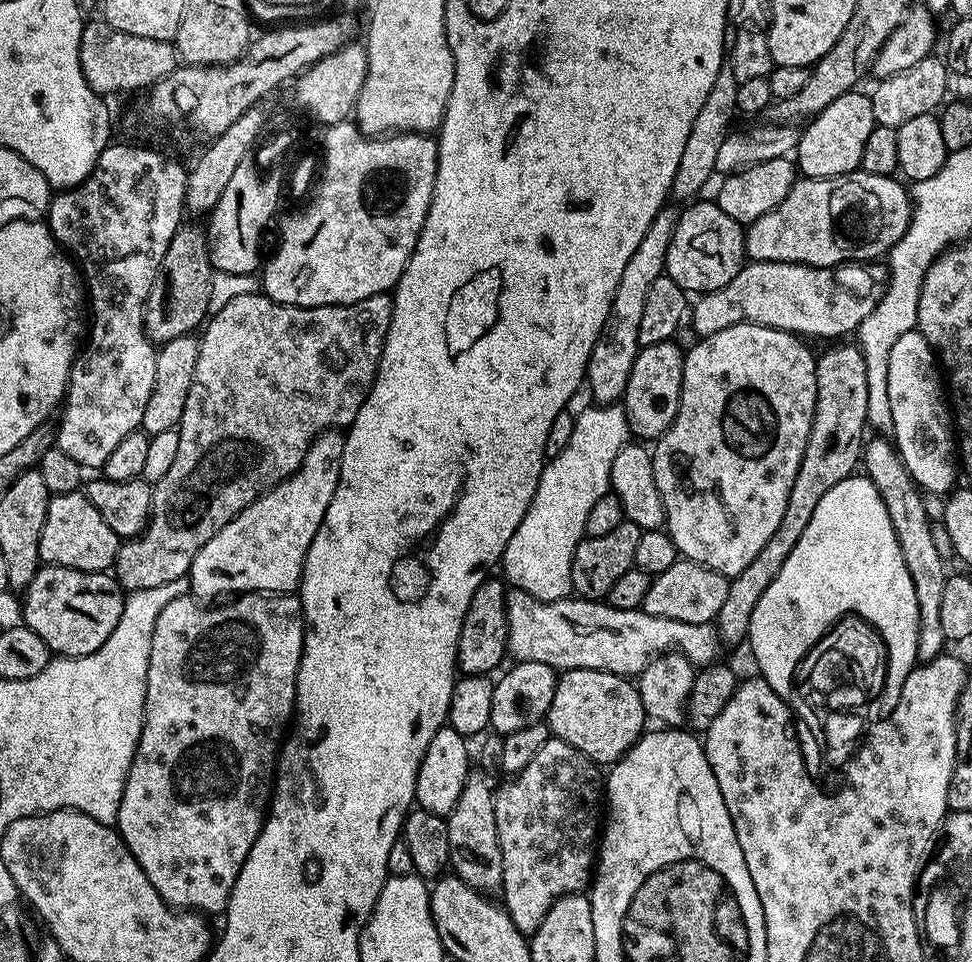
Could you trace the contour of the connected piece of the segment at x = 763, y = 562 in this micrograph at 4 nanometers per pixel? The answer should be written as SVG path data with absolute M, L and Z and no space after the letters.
M848 342L833 343L825 347L828 349L824 353L816 356L816 409L810 426L810 438L798 466L794 486L790 486L790 499L786 502L786 511L782 513L782 522L778 522L778 530L774 530L770 542L762 546L758 558L754 558L742 574L731 577L726 602L722 602L722 610L714 621L714 627L725 645L743 645L747 641L750 618L754 614L754 606L758 606L758 598L762 598L766 586L774 582L782 562L790 558L790 550L794 550L798 538L802 538L802 530L806 530L818 502L822 502L822 494L834 490L838 482L853 475L861 463L866 443L864 432L868 428L866 358L862 358L855 343L844 343Z

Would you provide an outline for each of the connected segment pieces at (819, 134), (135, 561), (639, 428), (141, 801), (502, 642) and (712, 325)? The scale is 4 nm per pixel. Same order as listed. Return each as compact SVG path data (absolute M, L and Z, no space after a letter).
M853 90L842 94L842 98L834 98L834 102L826 106L826 110L807 121L808 129L805 127L801 131L794 153L795 163L805 177L821 180L831 176L845 176L860 168L866 138L870 138L870 130L877 126L872 97L867 91L860 91Z
M260 292L254 294L242 294L238 298L234 298L231 302L226 302L226 306L222 306L222 310L211 313L210 319L203 325L202 331L199 333L198 339L198 366L194 366L194 382L190 386L190 392L186 397L185 410L182 411L181 420L178 425L180 437L178 438L178 455L174 457L174 466L170 466L170 470L166 470L166 474L162 479L155 481L152 489L152 516L148 519L148 525L144 531L135 538L128 538L121 543L116 562L114 565L114 575L120 581L120 587L133 592L134 590L146 590L150 586L162 586L166 582L174 582L174 578L182 578L188 576L192 571L192 563L198 554L198 550L202 550L202 546L206 546L206 542L210 542L210 538L214 538L214 534L218 534L218 530L222 530L222 526L229 524L236 515L242 510L246 510L246 506L250 506L250 502L254 502L264 492L269 492L276 484L281 484L286 478L290 478L298 470L298 466L302 466L302 458L306 458L306 450L310 450L310 446L316 441L317 436L322 432L329 430L344 430L348 425L354 422L354 418L358 414L358 410L362 406L362 402L368 396L369 390L372 388L373 382L376 380L376 371L380 365L382 358L382 350L386 342L386 334L390 330L390 318L392 317L392 296L389 293L374 294L370 298L362 298L357 304L327 304L326 306L318 306L317 308L299 308L293 304L276 304L269 296L265 296Z
M675 339L654 342L654 346L641 348L634 358L634 370L630 370L630 382L626 382L622 403L628 419L628 431L641 441L659 440L678 414L682 394L685 349L679 348L676 343Z
M185 594L174 598L174 602L169 602L162 609L162 614L158 614L158 622L154 622L154 638L150 646L150 662L146 674L144 725L124 783L122 802L118 806L114 825L160 897L177 910L191 910L201 914L223 913L227 909L234 882L238 882L238 874L242 870L242 862L246 862L246 854L250 854L250 846L254 846L264 825L272 799L276 762L296 707L296 679L306 631L299 595L240 594L233 600L236 600L233 604L212 608L216 606L205 606L201 601Z
M489 578L474 590L470 606L466 606L466 618L462 618L462 630L456 643L456 662L465 676L488 676L503 662L508 650L508 594L503 579Z
M755 262L745 263L726 286L722 286L713 292L705 292L700 300L691 305L690 324L696 331L697 337L709 336L718 330L726 330L735 324L761 324L767 328L781 328L784 332L793 333L801 338L808 336L821 336L824 342L832 342L837 338L844 338L847 334L855 333L856 328L874 310L874 306L884 296L886 283L886 268L883 263L869 263L862 274L866 280L865 290L858 290L850 284L844 284L842 276L836 268L811 268L808 264L791 264L790 262Z

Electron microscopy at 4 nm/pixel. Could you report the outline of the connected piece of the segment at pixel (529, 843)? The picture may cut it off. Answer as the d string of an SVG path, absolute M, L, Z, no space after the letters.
M549 738L546 746L534 754L534 759L522 770L509 784L504 784L495 789L494 795L494 818L498 826L498 842L502 846L502 874L504 875L504 886L502 889L502 907L510 914L514 926L525 934L531 934L538 930L542 918L550 910L550 906L558 898L563 896L575 896L583 893L591 885L594 879L594 865L598 855L598 837L602 832L602 772L596 763L588 756L584 756L573 744L567 744L555 738Z

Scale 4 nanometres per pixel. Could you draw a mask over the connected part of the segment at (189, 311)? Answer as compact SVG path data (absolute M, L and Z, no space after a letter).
M181 223L174 238L170 238L166 258L162 258L162 266L146 298L144 332L153 345L159 346L170 342L170 338L195 333L209 319L208 306L213 271L208 257L208 238L205 229L201 225L199 228L196 224Z

